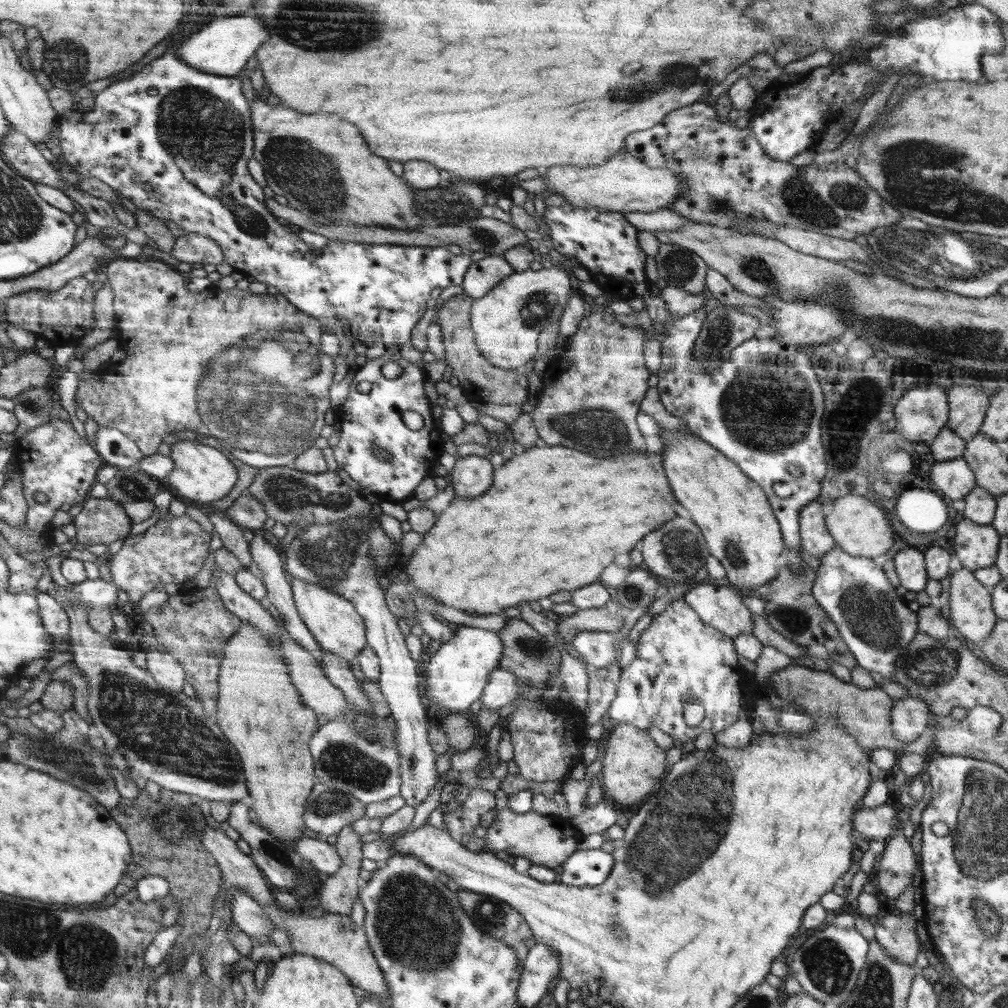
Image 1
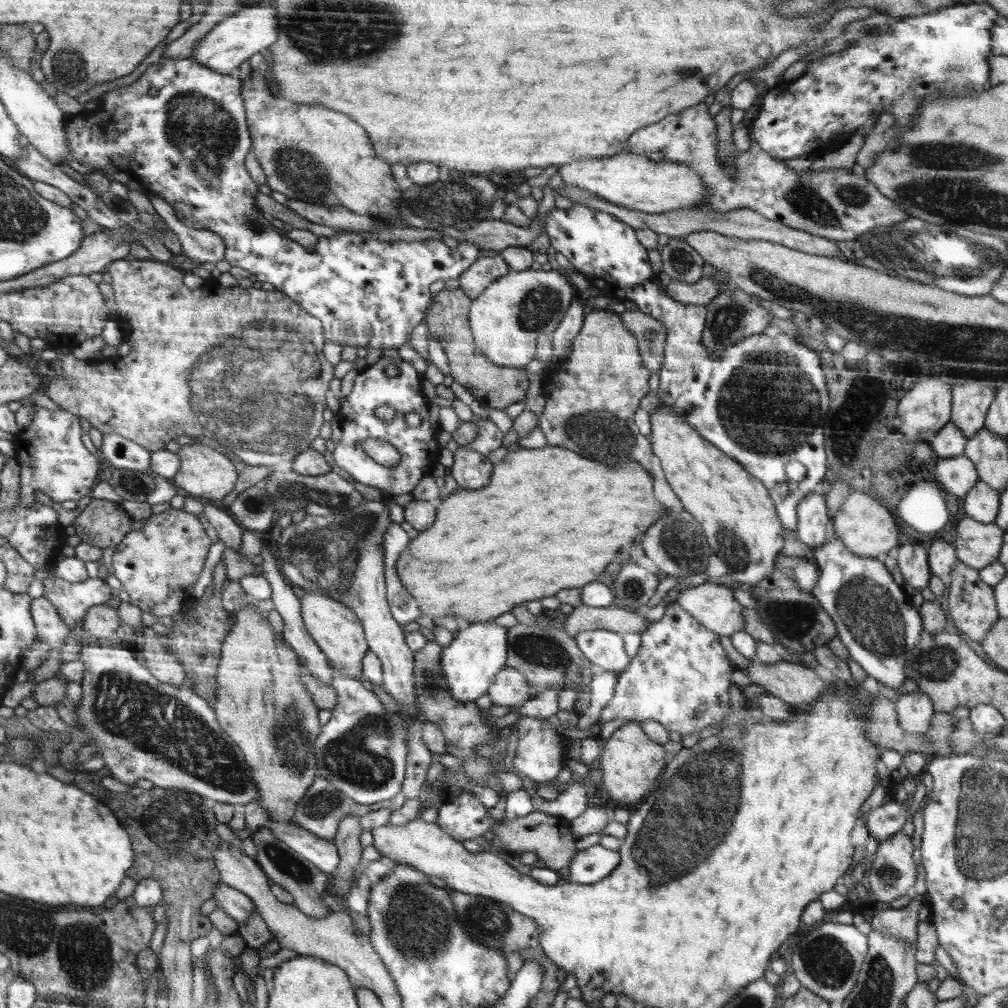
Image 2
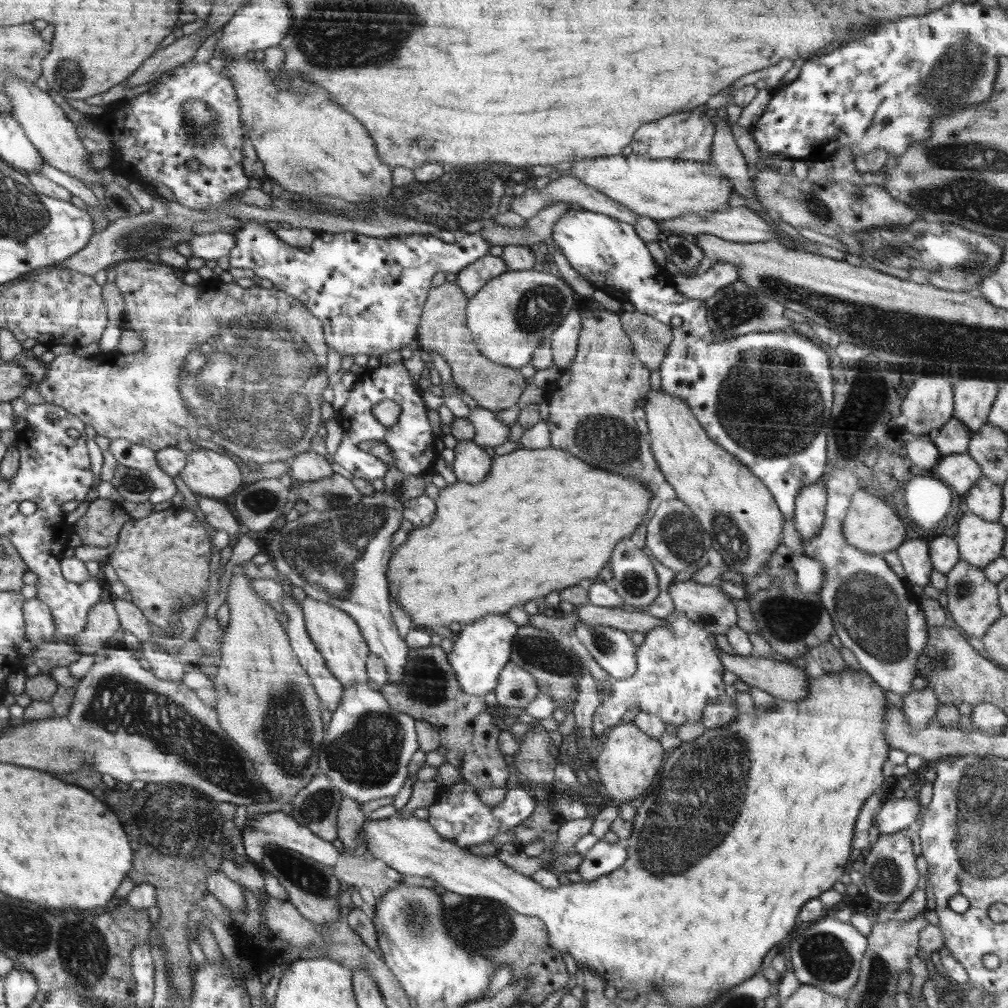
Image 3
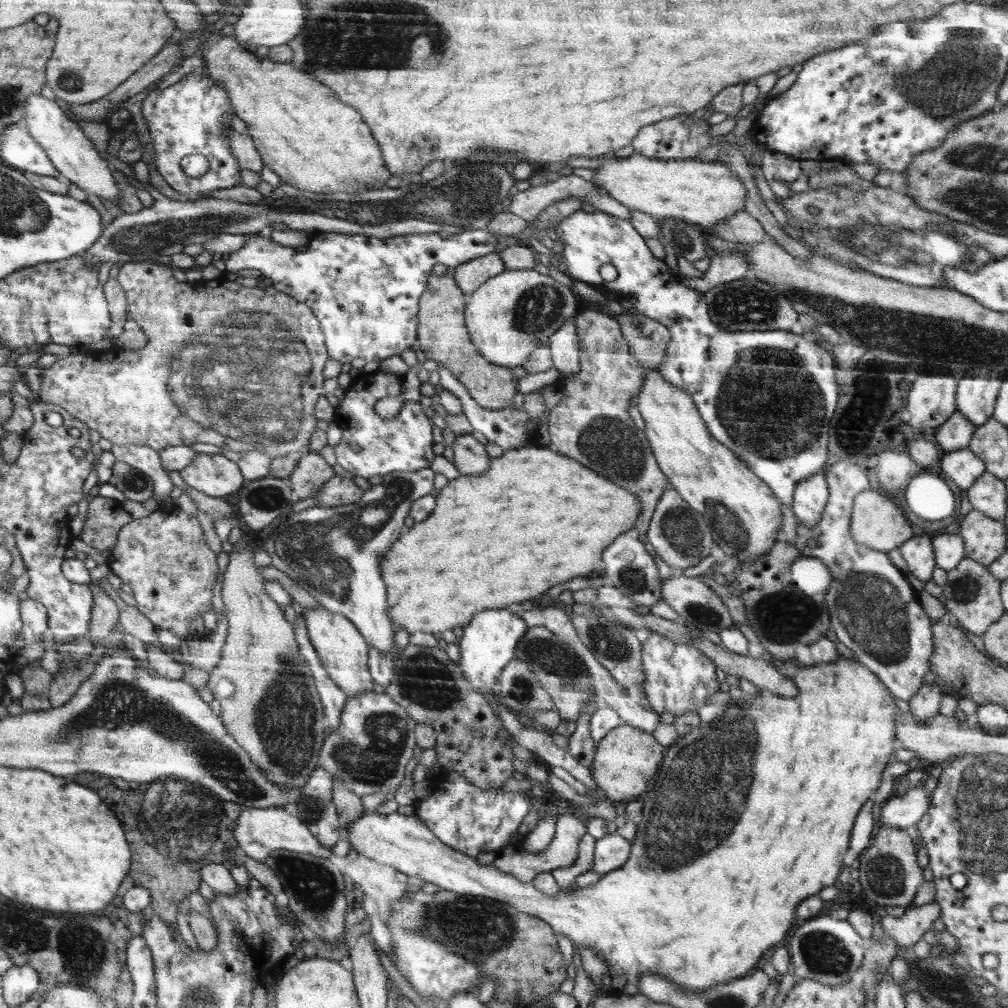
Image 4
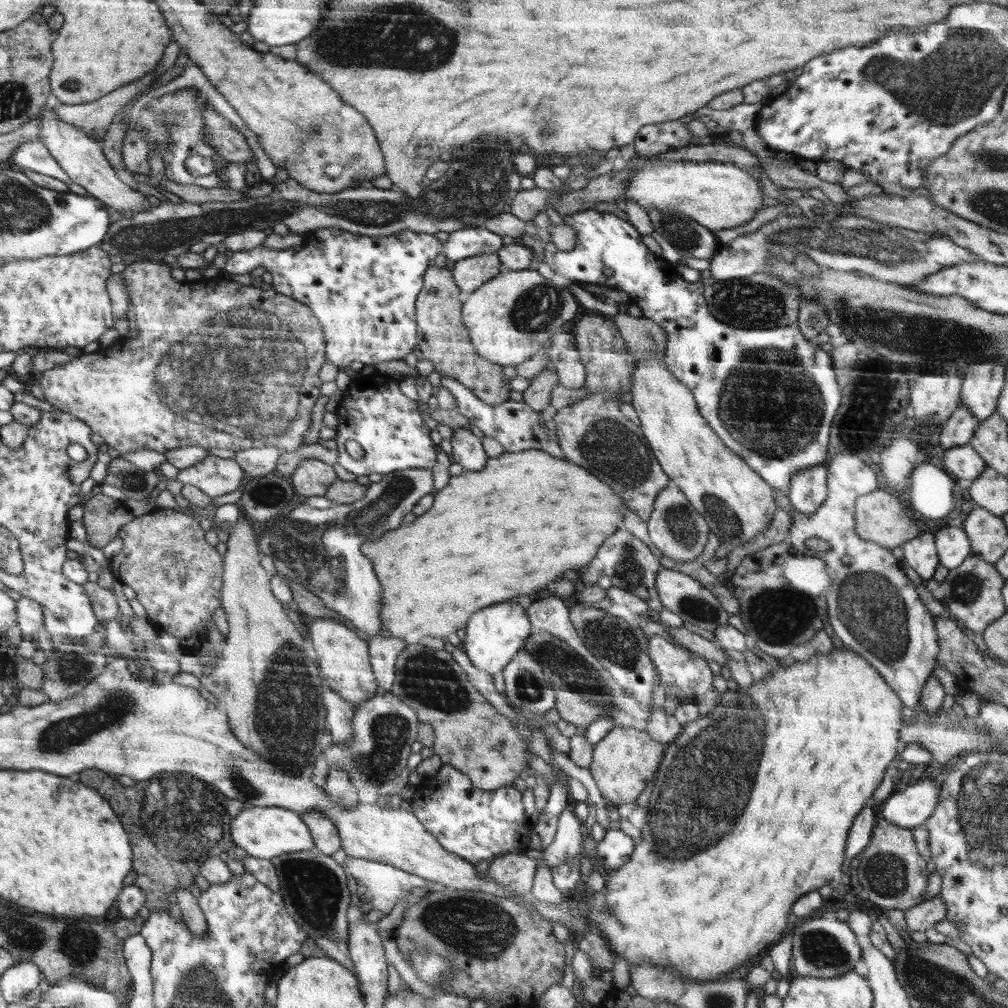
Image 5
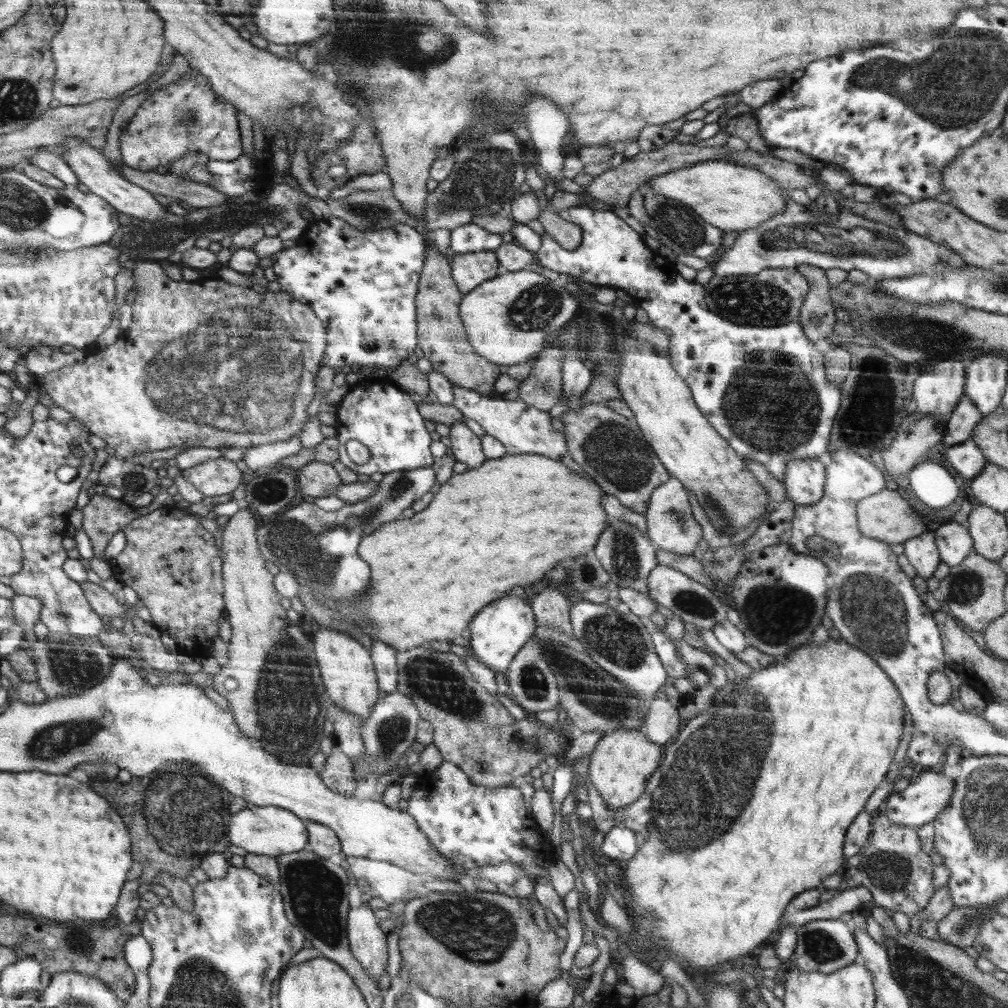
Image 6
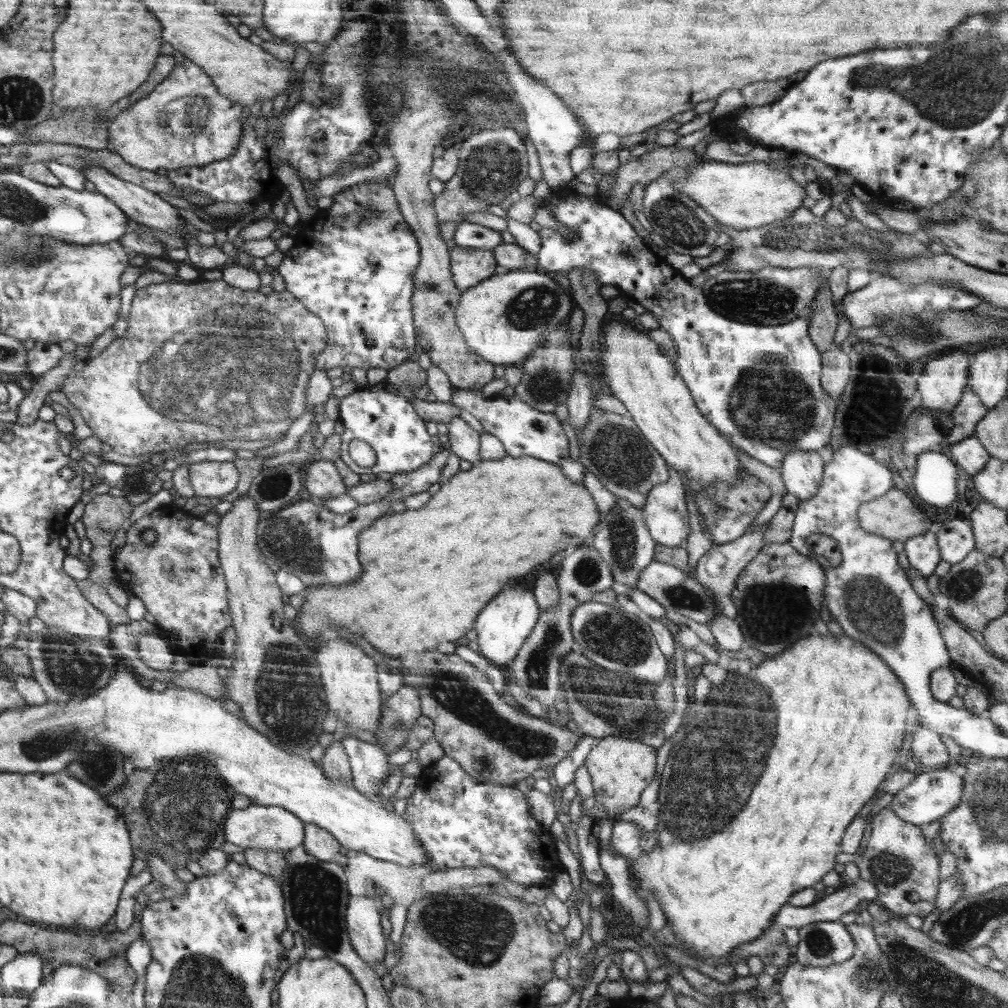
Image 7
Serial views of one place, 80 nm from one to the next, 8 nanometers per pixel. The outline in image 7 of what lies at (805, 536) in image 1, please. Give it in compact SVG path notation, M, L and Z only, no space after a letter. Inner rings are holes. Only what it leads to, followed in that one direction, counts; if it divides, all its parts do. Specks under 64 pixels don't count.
M798 450L798 452L790 452L781 466L781 476L787 488L787 492L797 496L800 501L811 499L812 495L819 491L825 463L817 452L802 452L802 450Z

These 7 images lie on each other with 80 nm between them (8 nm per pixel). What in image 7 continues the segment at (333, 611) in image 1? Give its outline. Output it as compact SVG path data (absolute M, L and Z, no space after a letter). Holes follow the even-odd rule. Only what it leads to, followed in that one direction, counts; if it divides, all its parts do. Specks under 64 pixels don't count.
M332 635L323 644L316 646L322 680L325 681L327 703L335 710L345 726L360 730L370 730L372 734L381 726L382 694L376 682L376 664L354 644L344 642L344 638Z

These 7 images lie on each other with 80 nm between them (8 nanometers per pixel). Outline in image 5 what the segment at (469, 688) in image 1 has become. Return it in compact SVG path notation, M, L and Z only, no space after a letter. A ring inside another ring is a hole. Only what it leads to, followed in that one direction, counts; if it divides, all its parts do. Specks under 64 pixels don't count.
M516 600L501 602L474 614L466 627L466 638L460 648L472 664L488 674L504 672L505 668L522 650L531 635L531 624L525 609Z

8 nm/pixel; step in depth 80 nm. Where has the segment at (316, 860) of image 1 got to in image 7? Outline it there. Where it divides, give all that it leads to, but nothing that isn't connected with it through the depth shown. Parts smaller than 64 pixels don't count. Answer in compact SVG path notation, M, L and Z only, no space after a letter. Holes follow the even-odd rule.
M251 804L242 810L233 810L225 822L226 842L232 842L244 849L260 849L289 852L291 848L303 844L304 823L289 810L281 806Z

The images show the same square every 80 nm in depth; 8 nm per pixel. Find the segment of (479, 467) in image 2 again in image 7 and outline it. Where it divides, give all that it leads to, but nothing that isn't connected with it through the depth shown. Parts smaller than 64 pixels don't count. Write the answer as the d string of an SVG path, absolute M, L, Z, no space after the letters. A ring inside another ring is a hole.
M460 417L452 418L447 423L447 427L451 453L454 453L461 460L472 463L474 466L480 463L480 434Z

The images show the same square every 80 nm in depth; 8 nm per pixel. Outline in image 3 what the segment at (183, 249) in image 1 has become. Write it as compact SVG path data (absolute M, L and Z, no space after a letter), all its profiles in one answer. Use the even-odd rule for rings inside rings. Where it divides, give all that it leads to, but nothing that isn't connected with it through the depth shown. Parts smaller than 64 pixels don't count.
M211 232L210 234L193 234L186 242L192 249L193 256L204 260L218 260L227 256L236 244L236 237L227 232Z

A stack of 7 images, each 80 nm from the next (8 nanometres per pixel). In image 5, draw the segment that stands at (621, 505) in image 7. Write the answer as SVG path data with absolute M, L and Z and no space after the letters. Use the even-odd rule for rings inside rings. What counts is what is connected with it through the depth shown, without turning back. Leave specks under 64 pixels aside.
M618 528L618 532L614 532L614 536L610 536L610 540L606 540L606 544L602 544L602 548L598 550L598 560L604 565L604 573L612 581L612 586L645 600L652 610L661 610L663 604L660 604L660 594L656 587L660 566L656 556L640 538L628 530Z

